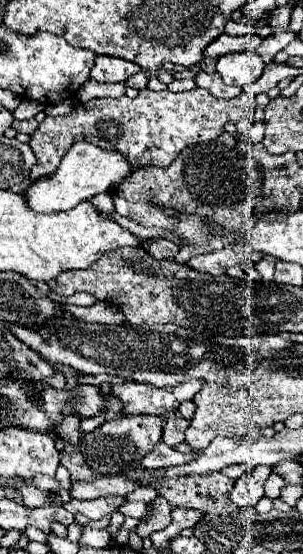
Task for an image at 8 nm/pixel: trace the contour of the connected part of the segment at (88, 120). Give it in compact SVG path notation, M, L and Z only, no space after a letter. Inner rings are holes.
M195 87L183 93L171 91L149 91L143 89L135 99L127 95L119 99L91 99L89 103L77 105L69 115L45 117L45 121L31 133L31 149L37 157L29 177L37 179L53 173L59 167L61 157L75 143L77 135L91 135L105 139L115 151L129 159L133 169L141 167L169 167L171 161L189 145L217 139L227 123L251 119L255 115L255 97L241 93L235 99L217 99L209 91Z

